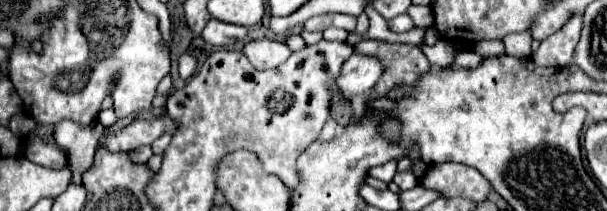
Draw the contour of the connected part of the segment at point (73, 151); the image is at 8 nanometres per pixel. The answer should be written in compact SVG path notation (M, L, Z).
M62 120L62 124L58 122L54 128L54 138L56 142L62 140L62 146L66 146L70 150L70 164L74 168L72 182L80 184L82 182L82 174L86 168L90 168L94 160L96 144L104 132L104 126L100 122L94 122L90 126L82 126L70 120Z

